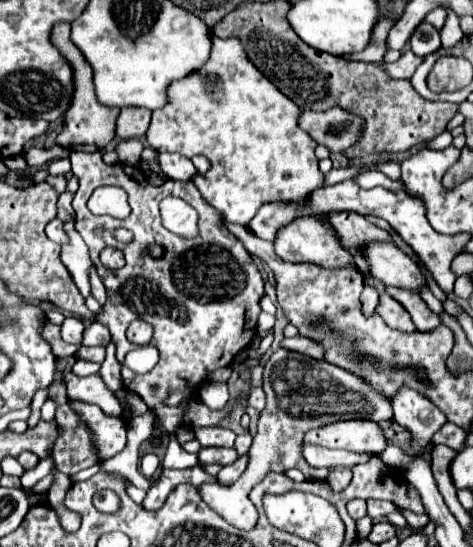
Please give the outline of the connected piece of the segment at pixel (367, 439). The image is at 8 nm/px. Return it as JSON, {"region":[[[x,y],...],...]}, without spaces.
{"region":[[[342,421],[320,429],[312,429],[304,435],[304,445],[320,445],[330,449],[346,449],[354,453],[378,455],[386,443],[382,429],[372,421]]]}

